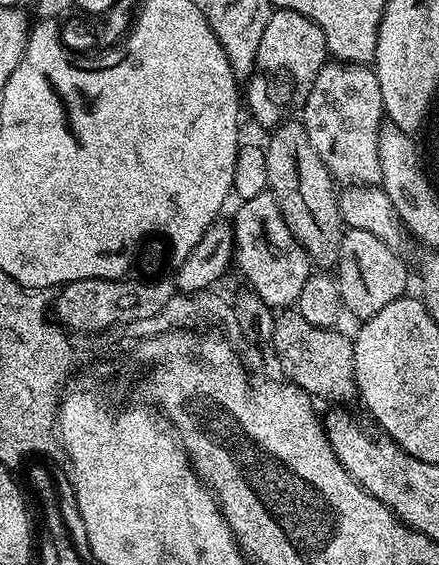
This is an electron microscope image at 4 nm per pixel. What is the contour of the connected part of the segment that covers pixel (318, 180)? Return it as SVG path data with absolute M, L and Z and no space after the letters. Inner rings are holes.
M288 119L270 130L271 138L265 141L265 171L267 172L267 188L277 199L277 207L289 227L289 231L297 239L297 243L319 267L335 267L339 263L339 248L345 232L345 226L339 210L337 181L325 167L321 155L313 151L313 143L309 143L309 135L305 131L302 120Z

